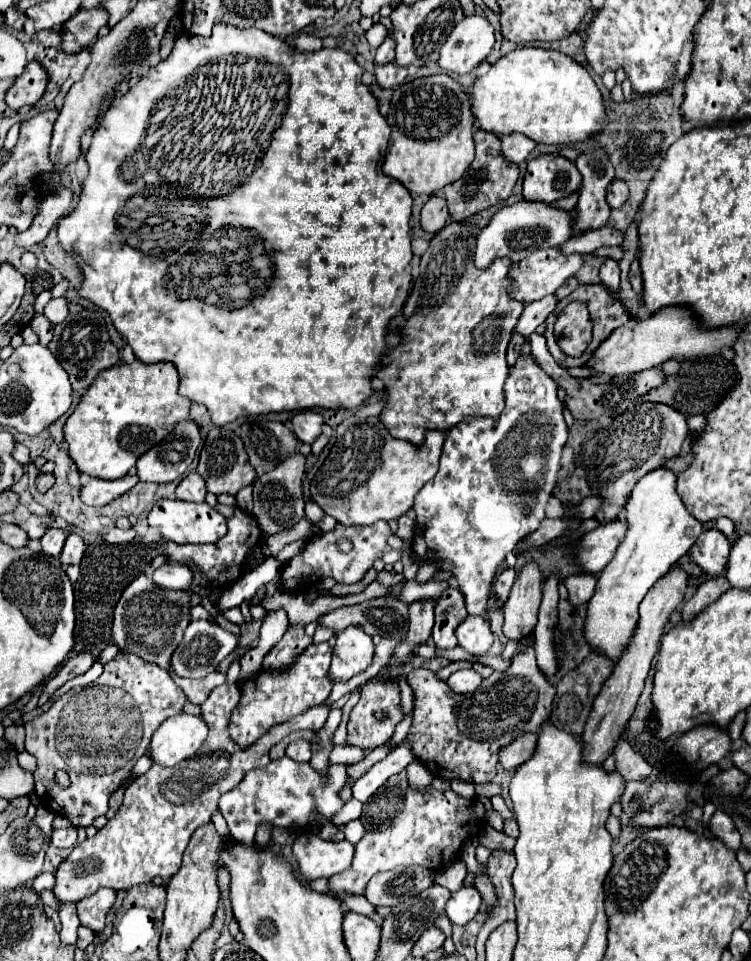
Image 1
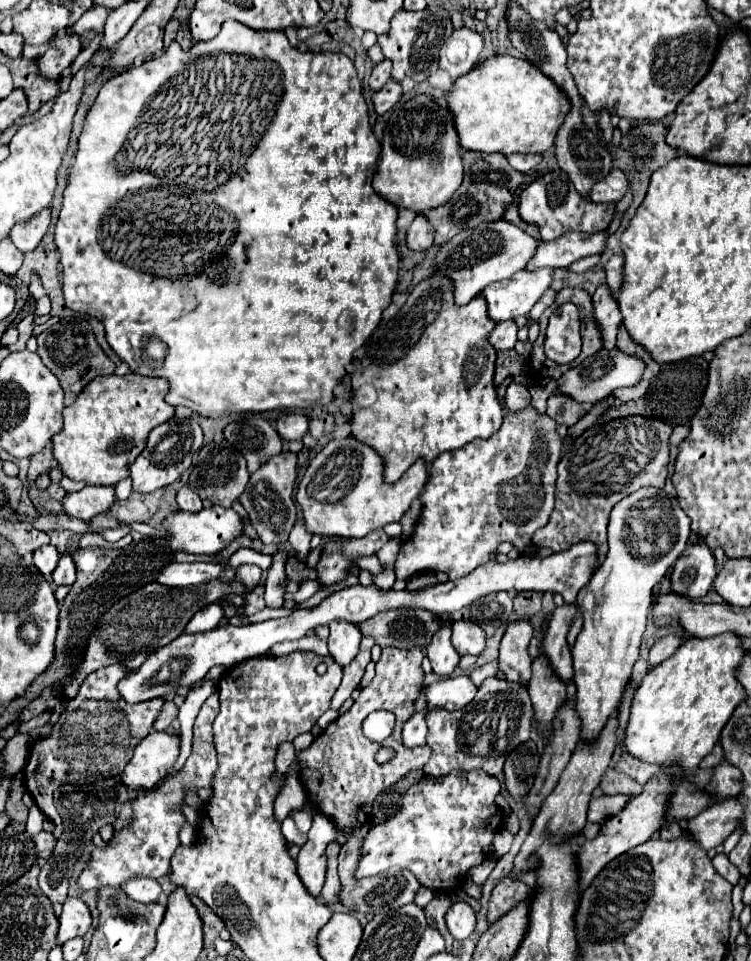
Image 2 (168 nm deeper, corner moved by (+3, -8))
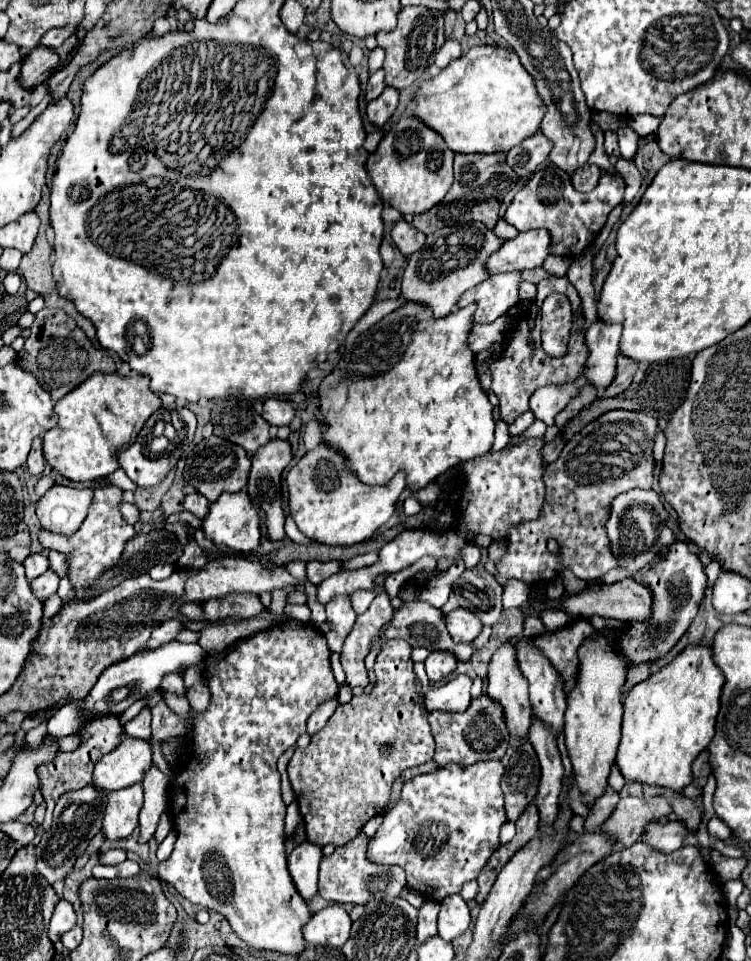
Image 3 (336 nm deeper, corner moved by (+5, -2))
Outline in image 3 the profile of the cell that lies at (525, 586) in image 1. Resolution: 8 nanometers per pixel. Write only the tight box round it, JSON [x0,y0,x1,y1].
[487,642,531,738]

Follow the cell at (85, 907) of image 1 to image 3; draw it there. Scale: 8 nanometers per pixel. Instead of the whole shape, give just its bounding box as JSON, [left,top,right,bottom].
[49,900,77,944]

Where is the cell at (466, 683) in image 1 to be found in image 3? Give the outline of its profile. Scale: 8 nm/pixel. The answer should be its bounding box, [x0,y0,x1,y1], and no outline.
[415,665,471,712]

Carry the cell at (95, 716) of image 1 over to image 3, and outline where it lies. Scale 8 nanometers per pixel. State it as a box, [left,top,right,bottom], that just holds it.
[39,716,123,830]

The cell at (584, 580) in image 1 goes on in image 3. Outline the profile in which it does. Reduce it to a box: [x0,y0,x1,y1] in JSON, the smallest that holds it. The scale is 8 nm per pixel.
[517,638,567,738]

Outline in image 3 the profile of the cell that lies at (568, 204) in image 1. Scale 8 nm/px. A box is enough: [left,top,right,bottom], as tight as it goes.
[493,217,519,240]

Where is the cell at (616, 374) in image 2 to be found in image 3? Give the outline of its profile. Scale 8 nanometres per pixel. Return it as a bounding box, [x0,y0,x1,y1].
[531,374,589,426]

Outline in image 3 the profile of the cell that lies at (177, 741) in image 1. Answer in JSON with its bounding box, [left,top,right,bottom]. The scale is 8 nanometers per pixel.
[91,736,151,792]

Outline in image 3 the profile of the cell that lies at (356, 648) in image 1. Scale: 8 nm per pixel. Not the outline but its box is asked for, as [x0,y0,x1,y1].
[325,594,357,652]

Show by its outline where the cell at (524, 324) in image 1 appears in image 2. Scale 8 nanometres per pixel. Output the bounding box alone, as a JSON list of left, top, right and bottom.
[489,320,519,350]

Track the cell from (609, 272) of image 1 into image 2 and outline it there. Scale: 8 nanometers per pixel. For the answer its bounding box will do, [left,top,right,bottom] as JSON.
[593,282,621,348]

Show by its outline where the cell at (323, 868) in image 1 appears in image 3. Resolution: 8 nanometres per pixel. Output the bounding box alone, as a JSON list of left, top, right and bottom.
[287,842,323,900]

